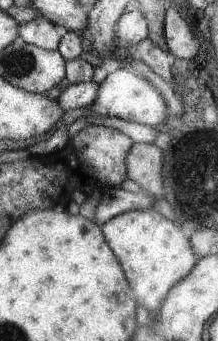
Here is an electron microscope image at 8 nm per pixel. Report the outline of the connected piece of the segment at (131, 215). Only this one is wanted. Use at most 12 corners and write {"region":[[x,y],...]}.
{"region":[[152,208],[100,226],[135,300],[154,310],[197,263]]}

